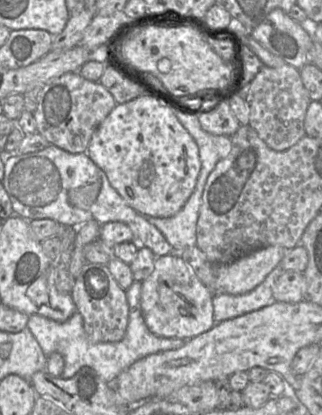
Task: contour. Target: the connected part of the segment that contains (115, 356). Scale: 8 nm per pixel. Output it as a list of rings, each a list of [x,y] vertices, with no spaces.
[[[133,281],[125,290],[129,304],[129,320],[126,333],[118,342],[92,343],[84,330],[83,318],[75,311],[64,322],[54,321],[39,314],[29,315],[27,327],[36,338],[43,353],[48,357],[58,352],[64,358],[64,370],[60,375],[64,379],[71,378],[81,367],[93,368],[97,374],[108,384],[115,382],[117,376],[136,361],[159,352],[175,350],[182,347],[187,340],[179,338],[165,338],[154,335],[145,325],[141,311],[141,281]]]

